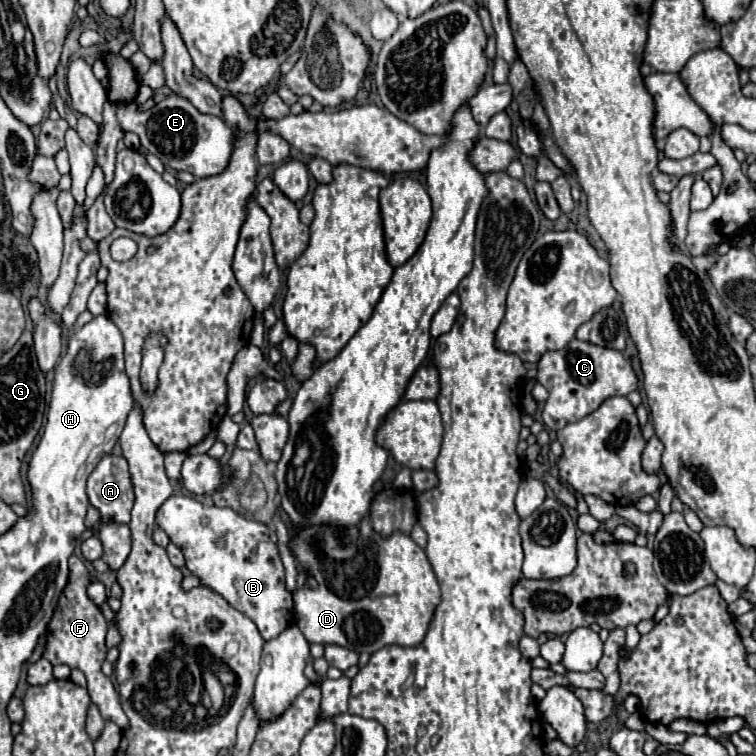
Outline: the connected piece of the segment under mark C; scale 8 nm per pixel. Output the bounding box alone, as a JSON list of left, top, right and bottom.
[538,339,638,431]

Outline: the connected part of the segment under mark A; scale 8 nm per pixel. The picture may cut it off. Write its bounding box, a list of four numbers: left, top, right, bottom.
[86,455,134,523]

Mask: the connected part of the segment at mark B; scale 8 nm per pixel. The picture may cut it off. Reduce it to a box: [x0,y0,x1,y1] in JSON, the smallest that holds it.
[156,495,294,639]

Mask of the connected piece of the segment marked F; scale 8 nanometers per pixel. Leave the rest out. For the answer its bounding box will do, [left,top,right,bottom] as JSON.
[42,555,128,731]

